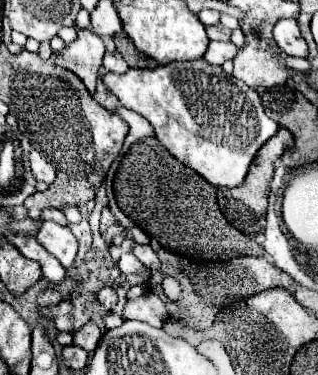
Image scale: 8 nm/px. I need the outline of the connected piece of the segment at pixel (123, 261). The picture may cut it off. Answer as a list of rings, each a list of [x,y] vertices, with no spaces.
[[[123,253],[119,259],[119,269],[123,275],[143,275],[145,267],[133,253]]]

